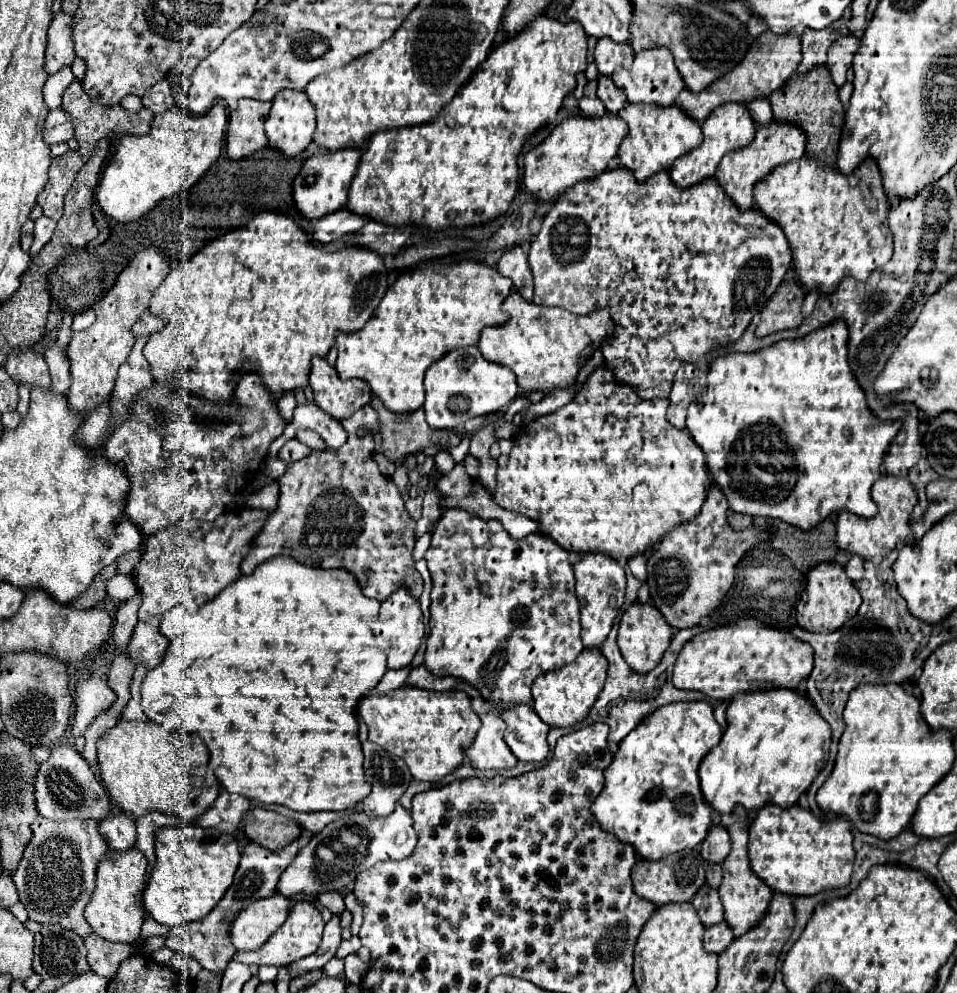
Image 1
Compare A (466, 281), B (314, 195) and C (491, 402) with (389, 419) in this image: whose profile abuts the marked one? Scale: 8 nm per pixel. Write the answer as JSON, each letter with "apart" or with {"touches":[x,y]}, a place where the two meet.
{"A":{"touches":[391,409]},"B":"apart","C":{"touches":[436,428]}}

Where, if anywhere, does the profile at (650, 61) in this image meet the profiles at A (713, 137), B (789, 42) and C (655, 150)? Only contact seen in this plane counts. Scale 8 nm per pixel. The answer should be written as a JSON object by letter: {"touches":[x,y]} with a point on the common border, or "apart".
{"A":"apart","B":{"touches":[678,94]},"C":{"touches":[649,104]}}

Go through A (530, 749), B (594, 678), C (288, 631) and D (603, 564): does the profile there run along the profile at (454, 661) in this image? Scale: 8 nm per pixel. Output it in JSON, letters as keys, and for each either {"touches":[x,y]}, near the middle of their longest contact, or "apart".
{"A":{"touches":[519,704]},"B":{"touches":[552,669]},"C":"apart","D":{"touches":[579,607]}}

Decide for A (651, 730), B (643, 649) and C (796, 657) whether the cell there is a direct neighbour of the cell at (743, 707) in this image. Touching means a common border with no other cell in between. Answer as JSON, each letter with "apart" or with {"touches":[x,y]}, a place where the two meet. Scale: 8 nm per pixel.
{"A":{"touches":[698,774]},"B":"apart","C":{"touches":[763,688]}}

